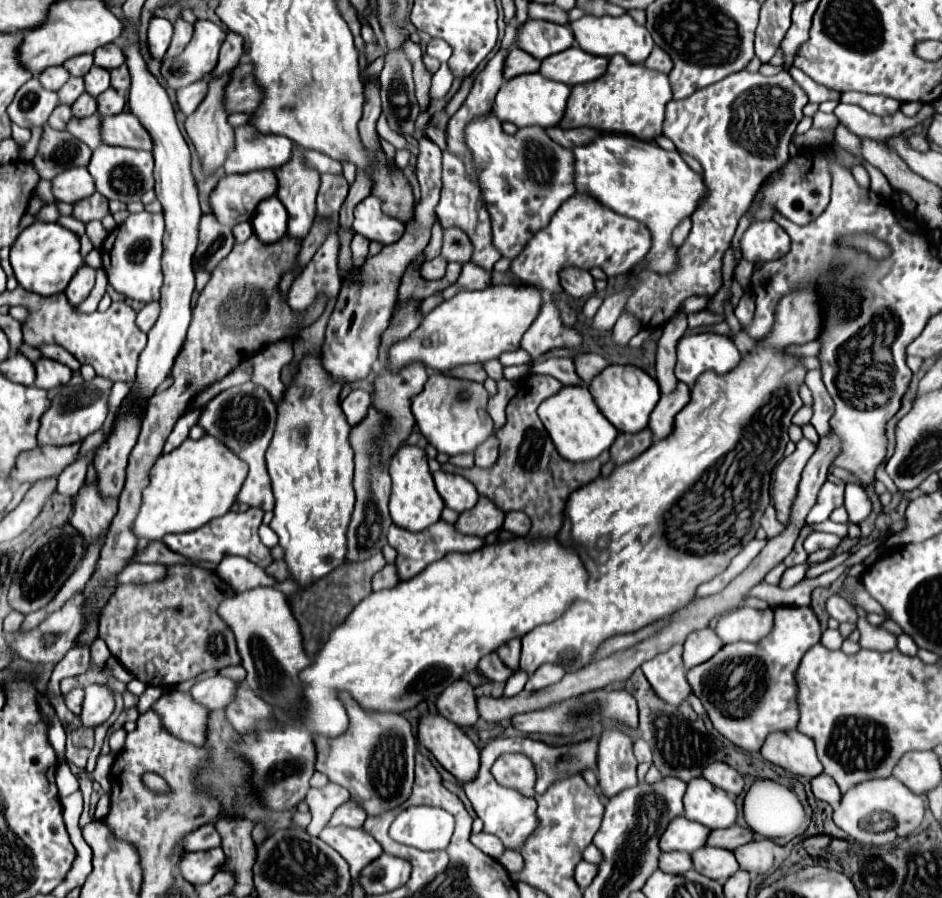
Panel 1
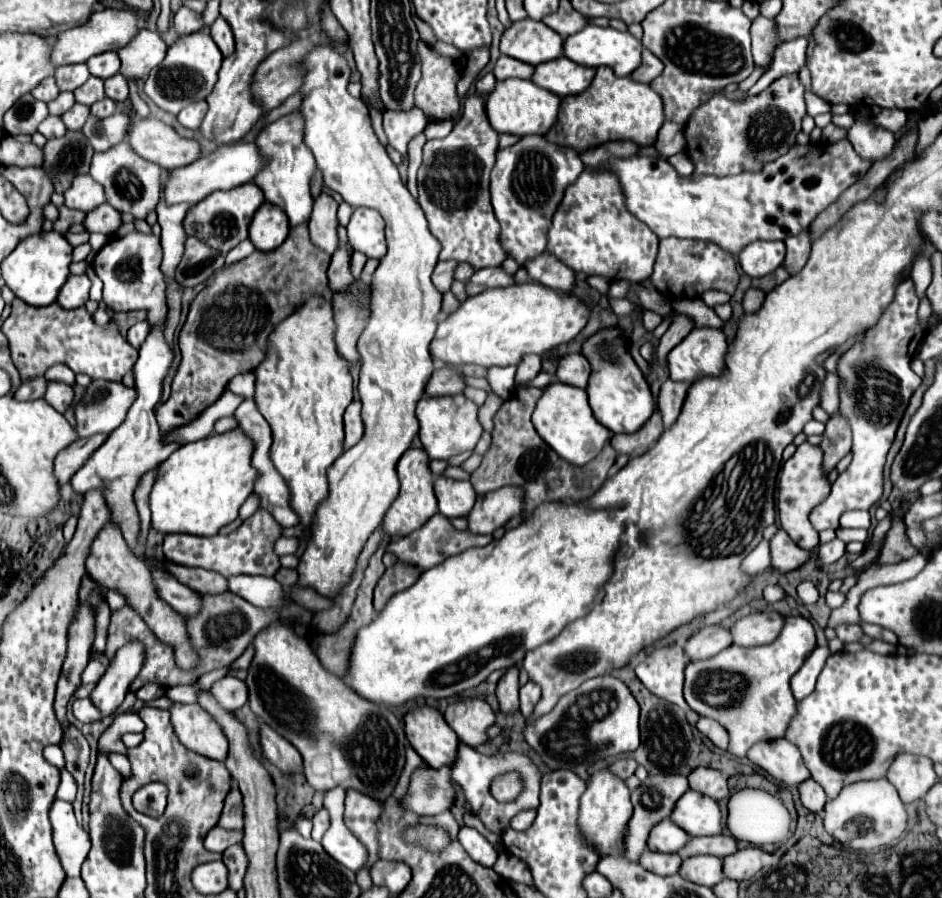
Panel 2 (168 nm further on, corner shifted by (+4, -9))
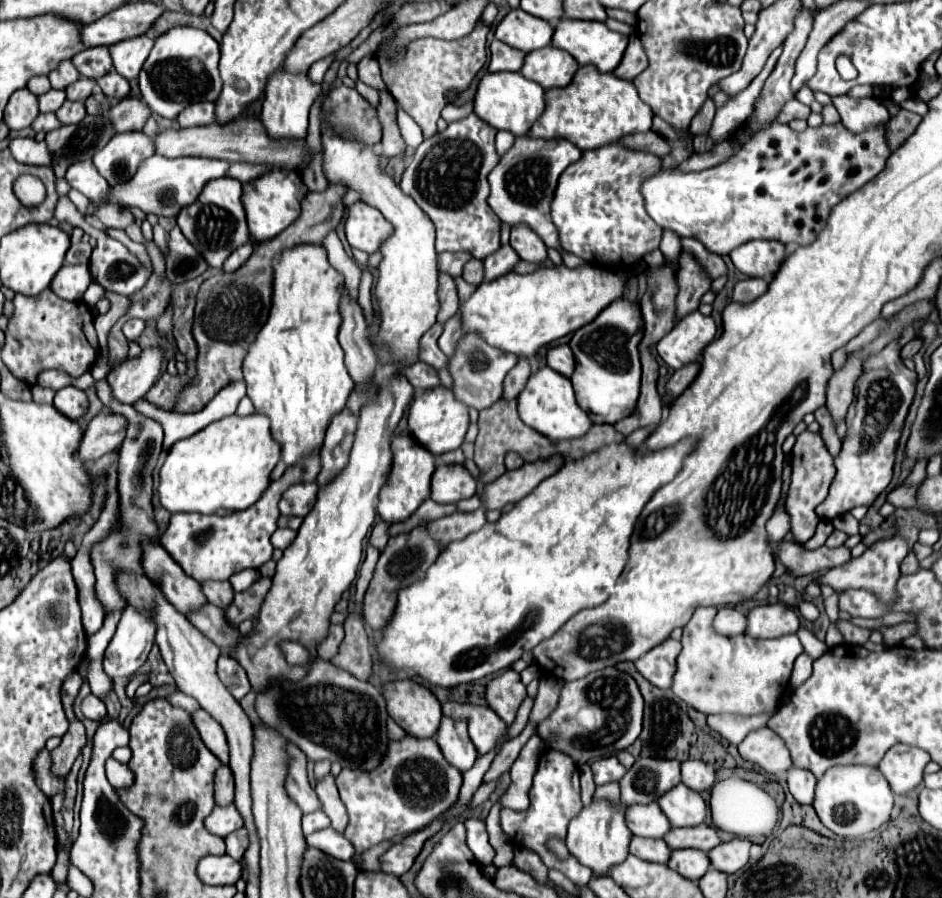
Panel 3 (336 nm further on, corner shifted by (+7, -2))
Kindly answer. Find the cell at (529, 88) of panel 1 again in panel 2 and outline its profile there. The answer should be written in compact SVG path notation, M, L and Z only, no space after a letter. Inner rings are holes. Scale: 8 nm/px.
M512 78L506 82L496 82L496 88L486 98L486 110L490 124L498 134L502 132L516 136L546 134L556 122L560 110L560 98L550 90L542 90L532 80Z

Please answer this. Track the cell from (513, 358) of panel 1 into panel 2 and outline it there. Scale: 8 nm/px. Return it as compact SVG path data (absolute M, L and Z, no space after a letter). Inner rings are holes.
M492 366L486 376L492 386L492 392L498 394L500 398L508 400L510 392L514 390L514 374L516 374L516 366L506 366L506 368Z

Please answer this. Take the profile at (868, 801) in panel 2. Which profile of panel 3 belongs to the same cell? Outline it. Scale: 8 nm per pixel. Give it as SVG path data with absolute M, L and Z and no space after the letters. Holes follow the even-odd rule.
M835 765L827 769L817 781L815 799L811 805L827 829L845 839L857 839L889 821L893 809L893 793L877 767Z

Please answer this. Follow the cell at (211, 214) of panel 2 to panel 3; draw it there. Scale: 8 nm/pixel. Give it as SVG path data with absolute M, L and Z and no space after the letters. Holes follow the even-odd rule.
M231 177L211 179L199 193L197 201L179 211L177 227L187 237L187 241L201 253L201 257L207 261L209 267L221 269L225 259L237 247L251 241L245 221L245 211L241 205L241 183Z

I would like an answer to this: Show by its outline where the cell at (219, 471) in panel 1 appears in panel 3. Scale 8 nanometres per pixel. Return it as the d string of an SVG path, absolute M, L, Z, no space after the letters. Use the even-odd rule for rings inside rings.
M237 413L227 415L219 421L209 423L205 429L197 431L195 435L177 441L165 465L161 467L161 481L159 481L159 499L165 509L171 513L203 513L213 515L219 507L225 509L247 509L257 499L261 499L263 491L271 483L271 471L281 459L281 445L273 439L269 429L269 419L261 413L253 413L247 417L239 417Z

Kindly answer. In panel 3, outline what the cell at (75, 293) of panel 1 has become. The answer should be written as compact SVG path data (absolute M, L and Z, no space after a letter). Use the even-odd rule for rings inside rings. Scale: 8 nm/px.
M63 265L51 281L51 291L65 301L83 301L83 293L93 277L87 265Z

